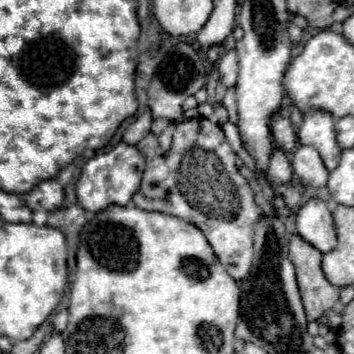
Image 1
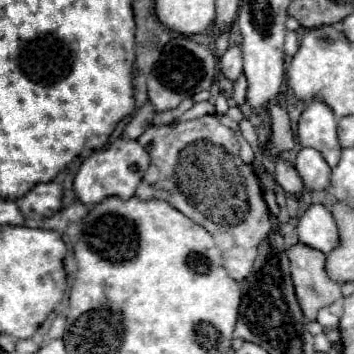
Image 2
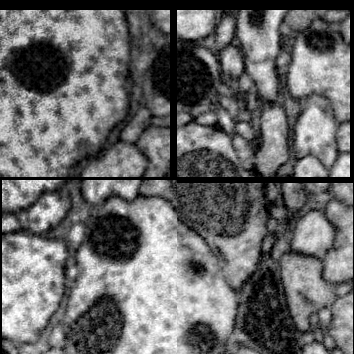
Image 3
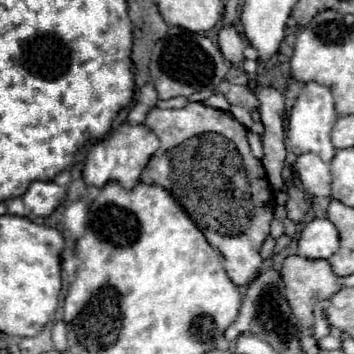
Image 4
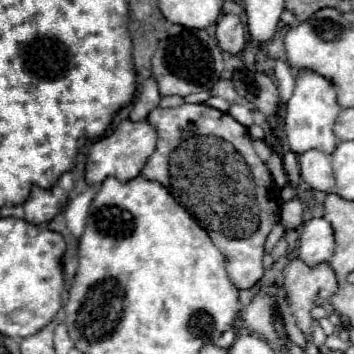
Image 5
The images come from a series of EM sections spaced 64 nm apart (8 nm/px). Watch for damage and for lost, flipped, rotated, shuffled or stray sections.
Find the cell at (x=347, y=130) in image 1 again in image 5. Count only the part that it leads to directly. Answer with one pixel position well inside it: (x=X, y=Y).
(x=349, y=126)

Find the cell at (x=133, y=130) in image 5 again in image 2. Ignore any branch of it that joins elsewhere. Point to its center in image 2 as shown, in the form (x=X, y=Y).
(x=118, y=171)

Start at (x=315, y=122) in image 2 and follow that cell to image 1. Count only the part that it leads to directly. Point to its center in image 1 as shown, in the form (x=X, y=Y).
(x=318, y=129)

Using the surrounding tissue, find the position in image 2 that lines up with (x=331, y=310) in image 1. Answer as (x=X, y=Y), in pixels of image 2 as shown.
(x=331, y=308)

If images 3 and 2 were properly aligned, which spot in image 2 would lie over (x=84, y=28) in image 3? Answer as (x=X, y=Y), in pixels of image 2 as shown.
(x=89, y=19)

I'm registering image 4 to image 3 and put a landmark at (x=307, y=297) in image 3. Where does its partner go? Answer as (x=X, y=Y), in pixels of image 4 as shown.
(x=313, y=290)

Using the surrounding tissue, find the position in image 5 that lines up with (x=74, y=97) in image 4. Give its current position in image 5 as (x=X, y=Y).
(x=74, y=99)

